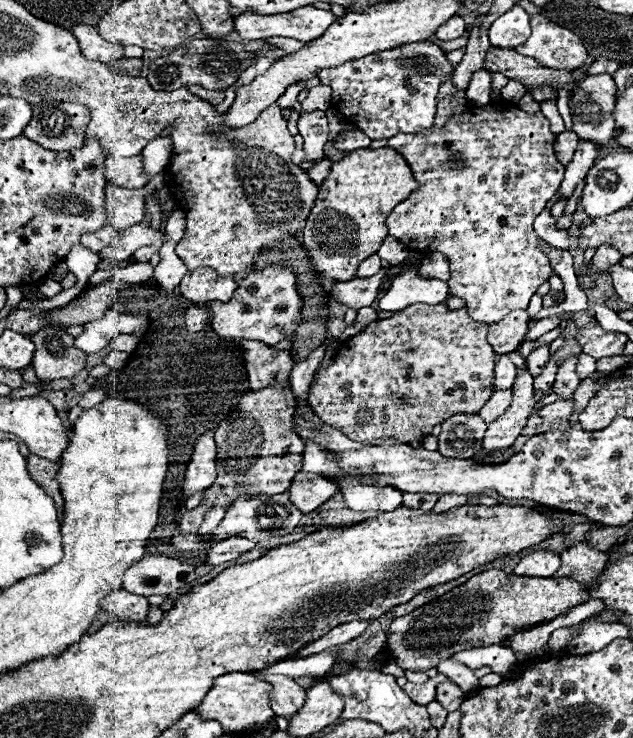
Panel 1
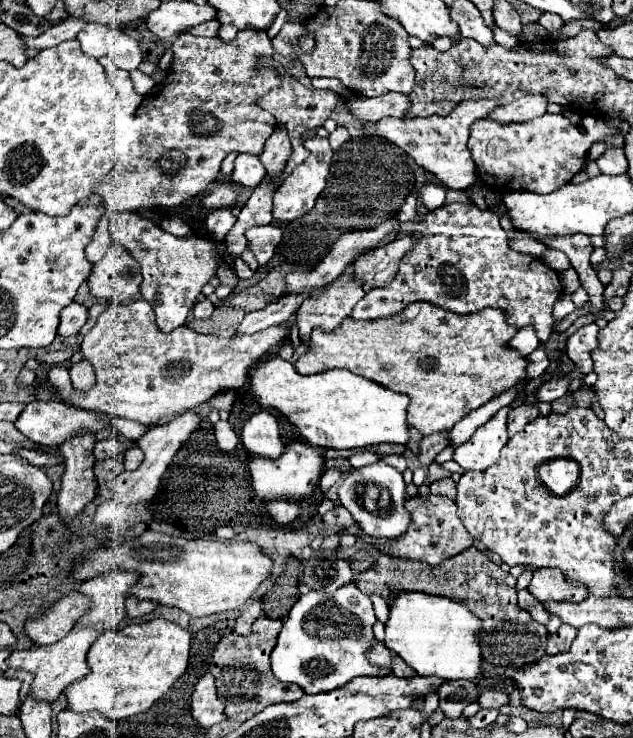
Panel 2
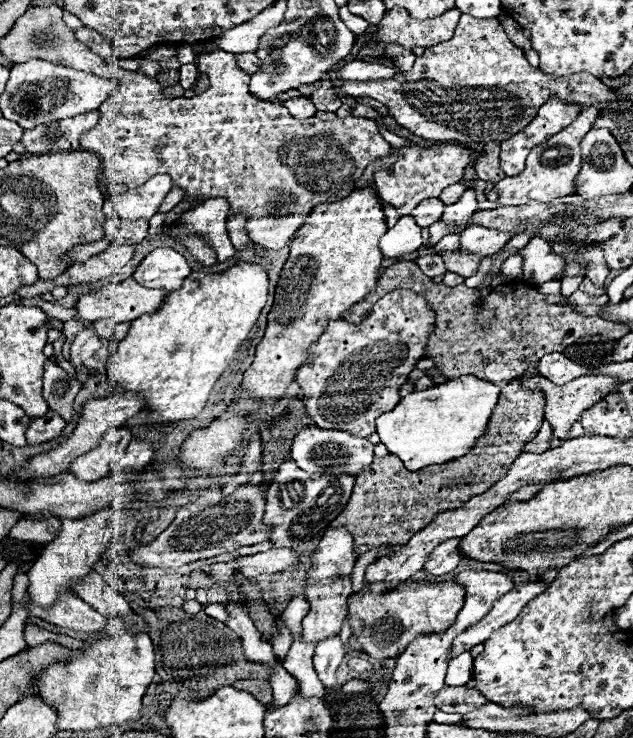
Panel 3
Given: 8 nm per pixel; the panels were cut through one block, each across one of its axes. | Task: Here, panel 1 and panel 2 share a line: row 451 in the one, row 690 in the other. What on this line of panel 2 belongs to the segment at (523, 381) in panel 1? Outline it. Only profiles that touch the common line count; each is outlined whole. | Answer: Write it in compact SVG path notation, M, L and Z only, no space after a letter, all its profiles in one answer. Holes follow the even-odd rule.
M486 688L484 692L482 692L482 696L478 698L478 702L480 702L480 706L482 708L500 708L500 706L504 706L504 704L508 704L508 694L506 692L502 692L502 690L492 690L492 688Z

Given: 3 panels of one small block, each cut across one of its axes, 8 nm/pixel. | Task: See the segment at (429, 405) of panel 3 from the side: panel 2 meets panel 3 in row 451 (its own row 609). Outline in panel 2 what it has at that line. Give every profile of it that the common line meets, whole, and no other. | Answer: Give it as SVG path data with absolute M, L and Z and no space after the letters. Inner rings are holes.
M390 592L384 644L394 650L418 676L438 676L444 680L478 680L482 676L480 632L482 620L468 608L446 596L424 592Z

